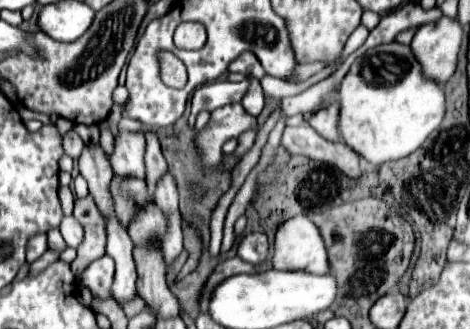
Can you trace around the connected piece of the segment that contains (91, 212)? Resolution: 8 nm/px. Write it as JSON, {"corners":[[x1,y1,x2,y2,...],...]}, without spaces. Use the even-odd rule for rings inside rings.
{"corners":[[88,196,84,200,76,200,76,208,74,208,74,218,84,226,84,242,78,246,78,256,76,260,70,264,72,272,76,274,76,278,82,274,82,270,96,258,100,258,104,254,104,246,106,246,106,220,102,218,102,214,98,212,94,200]]}

